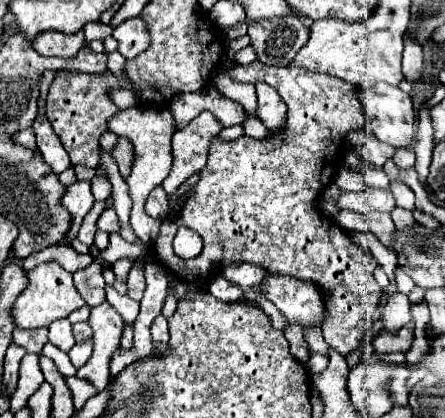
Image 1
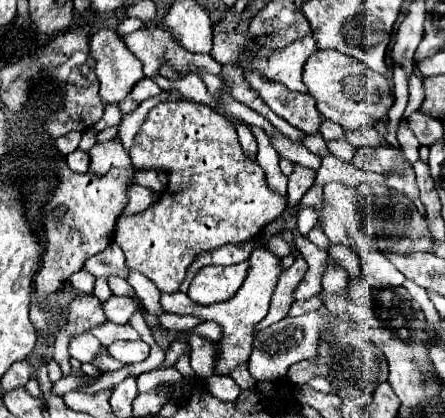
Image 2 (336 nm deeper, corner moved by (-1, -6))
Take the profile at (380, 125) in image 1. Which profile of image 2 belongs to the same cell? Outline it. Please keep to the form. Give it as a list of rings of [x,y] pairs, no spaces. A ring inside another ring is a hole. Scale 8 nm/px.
[[[316,50],[306,60],[302,74],[304,74],[302,80],[308,88],[308,94],[316,100],[318,112],[324,118],[340,124],[342,128],[358,130],[360,126],[376,124],[388,114],[388,108],[394,102],[392,96],[378,96],[380,86],[388,88],[388,80],[384,76],[374,74],[360,60],[336,50]],[[368,110],[372,110],[374,114],[368,116]]]

